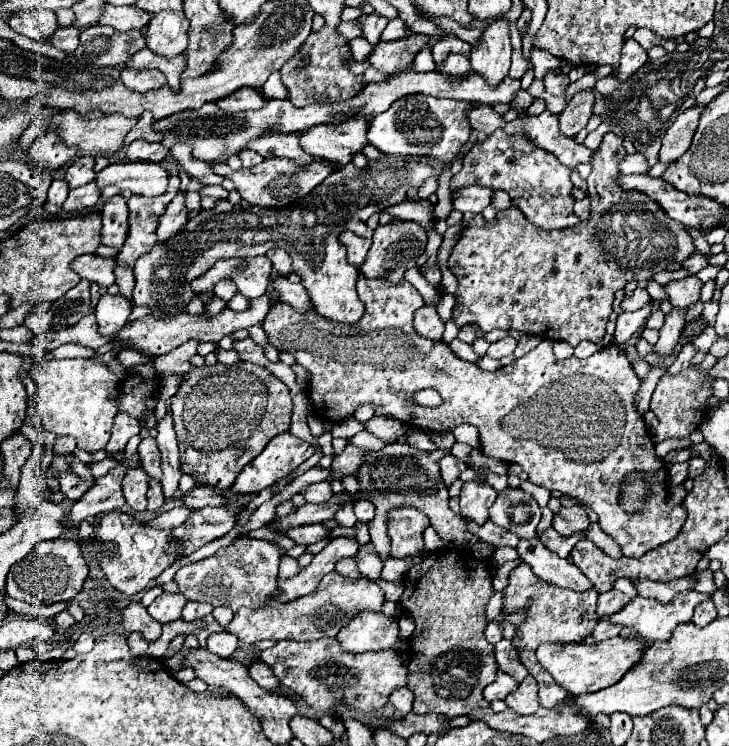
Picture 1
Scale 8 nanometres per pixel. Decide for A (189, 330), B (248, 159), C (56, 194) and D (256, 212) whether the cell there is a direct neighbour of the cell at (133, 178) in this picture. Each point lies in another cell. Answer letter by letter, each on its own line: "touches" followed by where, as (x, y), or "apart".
A: apart
B: apart
C: apart
D: apart

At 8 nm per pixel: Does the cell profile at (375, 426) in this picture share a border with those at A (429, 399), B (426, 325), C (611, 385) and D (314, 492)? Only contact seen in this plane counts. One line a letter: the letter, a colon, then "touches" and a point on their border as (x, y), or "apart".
A: apart
B: apart
C: touches (394, 418)
D: apart

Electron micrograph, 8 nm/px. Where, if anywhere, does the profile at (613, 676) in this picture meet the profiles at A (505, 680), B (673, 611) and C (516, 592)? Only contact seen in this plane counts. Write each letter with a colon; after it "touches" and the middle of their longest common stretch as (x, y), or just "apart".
A: apart
B: touches (643, 638)
C: touches (555, 643)

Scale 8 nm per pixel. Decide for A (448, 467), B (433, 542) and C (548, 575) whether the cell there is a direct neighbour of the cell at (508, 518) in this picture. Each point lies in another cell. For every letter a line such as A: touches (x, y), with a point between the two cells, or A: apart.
A: apart
B: apart
C: touches (529, 539)

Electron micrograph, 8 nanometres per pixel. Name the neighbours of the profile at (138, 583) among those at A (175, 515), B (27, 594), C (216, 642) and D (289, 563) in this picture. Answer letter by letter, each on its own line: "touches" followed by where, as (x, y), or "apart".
A: touches (158, 528)
B: touches (81, 548)
C: apart
D: apart

